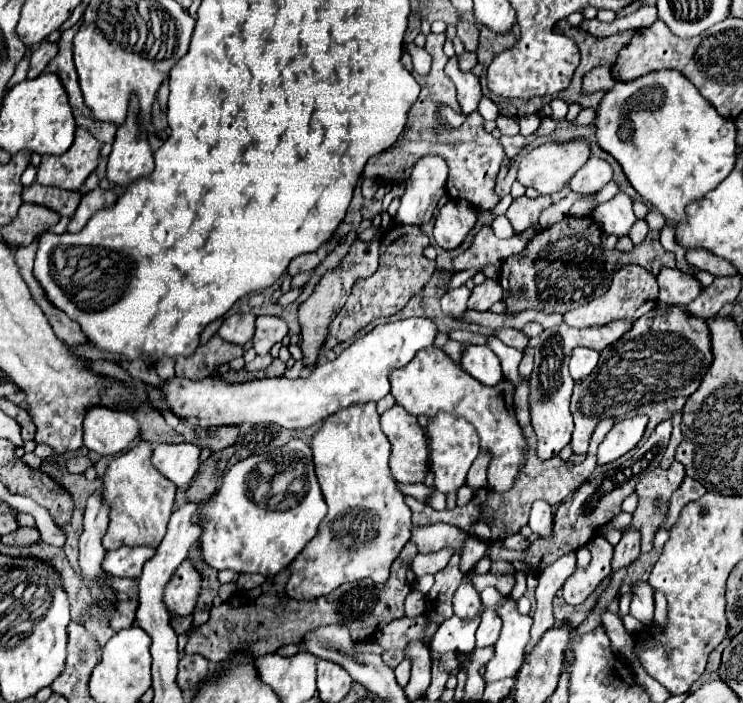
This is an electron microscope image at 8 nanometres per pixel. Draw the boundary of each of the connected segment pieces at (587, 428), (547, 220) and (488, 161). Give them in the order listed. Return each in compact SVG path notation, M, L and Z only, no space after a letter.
M673 306L671 312L661 318L657 312L641 316L633 328L625 332L625 338L619 338L601 352L595 372L575 382L571 396L571 414L575 422L571 440L573 454L587 452L597 418L607 418L609 414L621 418L649 402L675 396L689 398L699 388L711 362L711 336L707 322L701 322L701 318L689 318L679 306Z
M569 194L569 196L565 196L563 200L559 200L557 204L551 204L551 206L549 206L549 210L545 210L545 212L541 214L541 218L539 218L539 226L541 226L541 228L549 228L549 226L553 226L553 224L561 222L561 220L569 214L571 204L573 204L575 200L579 200L579 198L587 198L587 196Z
M429 34L425 50L433 56L433 66L427 76L415 74L415 80L421 84L421 94L417 102L411 106L407 116L407 126L401 132L401 138L385 152L369 158L363 176L365 178L383 178L387 182L401 182L409 178L409 170L413 168L413 162L425 154L437 154L441 156L449 169L446 181L446 190L450 198L455 200L467 200L475 208L489 210L493 208L501 198L495 192L495 176L499 172L499 166L505 158L503 146L499 140L495 140L491 134L483 130L483 118L475 110L467 116L465 126L451 128L441 122L437 122L437 110L441 106L455 106L459 110L459 104L455 100L455 86L445 74L447 56L443 54L445 34Z

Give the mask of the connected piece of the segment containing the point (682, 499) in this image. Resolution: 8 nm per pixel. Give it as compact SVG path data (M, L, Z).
M685 478L683 484L679 486L679 490L673 494L673 498L671 498L671 502L669 502L669 524L663 524L663 528L671 528L671 526L677 522L681 510L683 510L689 502L699 500L701 494L705 494L705 488L703 488L697 480Z

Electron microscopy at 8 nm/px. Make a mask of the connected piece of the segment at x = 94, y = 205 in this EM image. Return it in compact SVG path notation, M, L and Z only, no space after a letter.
M95 188L95 190L83 194L83 196L81 196L81 204L79 204L77 212L75 212L73 218L71 218L69 232L77 232L77 230L81 230L81 228L89 222L91 214L95 214L95 212L101 210L101 208L109 208L109 206L113 206L116 201L117 196L114 192L111 190L104 190L103 188Z

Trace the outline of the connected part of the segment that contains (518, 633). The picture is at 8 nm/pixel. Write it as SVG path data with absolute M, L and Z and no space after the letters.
M505 598L497 606L497 616L503 620L500 640L495 644L495 654L485 670L485 682L495 682L515 676L523 664L523 648L529 640L533 618L517 610L517 602Z

